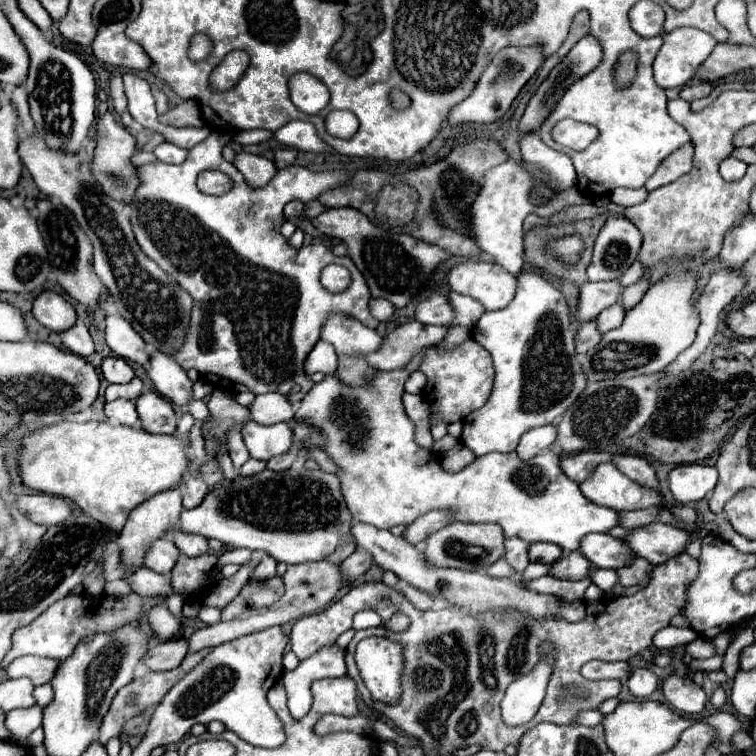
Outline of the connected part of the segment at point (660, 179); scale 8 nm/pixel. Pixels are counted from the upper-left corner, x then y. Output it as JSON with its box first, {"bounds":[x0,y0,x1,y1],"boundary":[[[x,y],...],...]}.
{"bounds":[644,142,694,191],"boundary":[[[689,142],[674,151],[668,159],[664,159],[664,163],[660,163],[656,173],[652,175],[652,179],[648,179],[648,183],[644,187],[648,191],[654,191],[662,185],[676,181],[678,177],[682,177],[684,173],[688,173],[692,169],[692,157],[694,157],[694,146]]]}

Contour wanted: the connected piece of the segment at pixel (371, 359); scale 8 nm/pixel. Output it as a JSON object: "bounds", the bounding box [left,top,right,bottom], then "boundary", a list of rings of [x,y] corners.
{"bounds":[368,320,448,371],"boundary":[[[416,320],[397,326],[384,337],[380,351],[368,355],[368,363],[380,371],[406,367],[422,349],[438,345],[448,335],[448,327],[424,325]]]}

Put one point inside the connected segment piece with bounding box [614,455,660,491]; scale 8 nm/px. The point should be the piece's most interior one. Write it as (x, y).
(636, 468)

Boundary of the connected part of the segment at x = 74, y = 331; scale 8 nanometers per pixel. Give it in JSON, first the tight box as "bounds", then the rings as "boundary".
{"bounds":[60,319,94,357],"boundary":[[[80,319],[68,331],[62,331],[60,337],[62,337],[64,347],[80,357],[88,357],[94,353],[94,343],[92,343],[92,337],[88,333],[88,327]]]}

